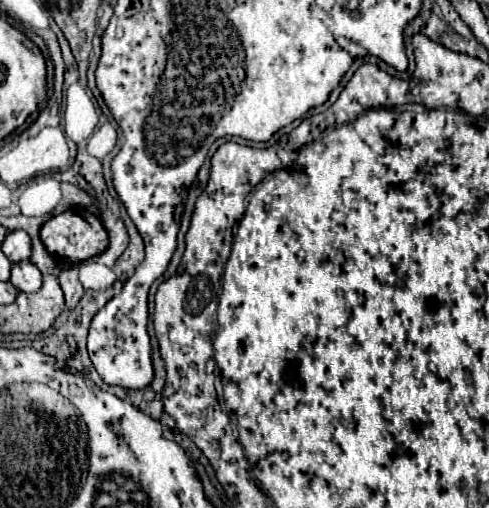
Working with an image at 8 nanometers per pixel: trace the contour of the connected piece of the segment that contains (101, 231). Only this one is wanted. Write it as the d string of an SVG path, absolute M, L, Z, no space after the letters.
M79 209L75 213L65 211L65 213L55 215L49 221L45 221L45 225L41 227L41 241L51 255L65 257L71 263L81 263L81 261L87 261L87 259L105 251L107 231L105 231L103 223L93 213L89 213L87 209Z

